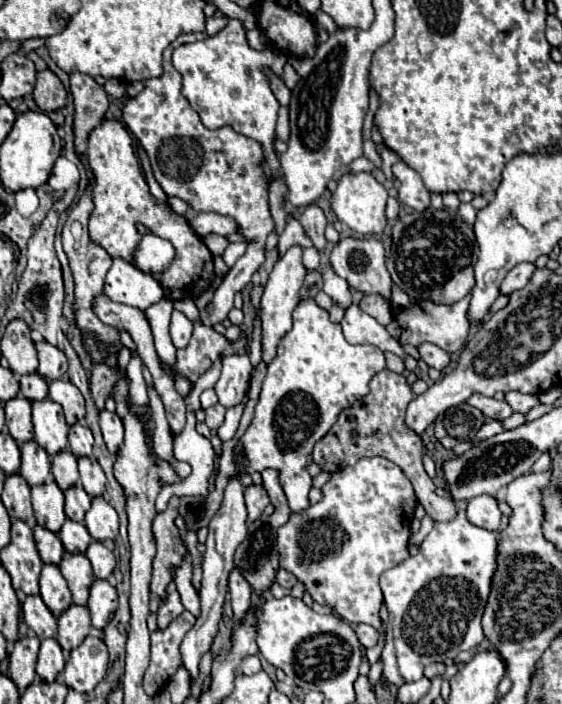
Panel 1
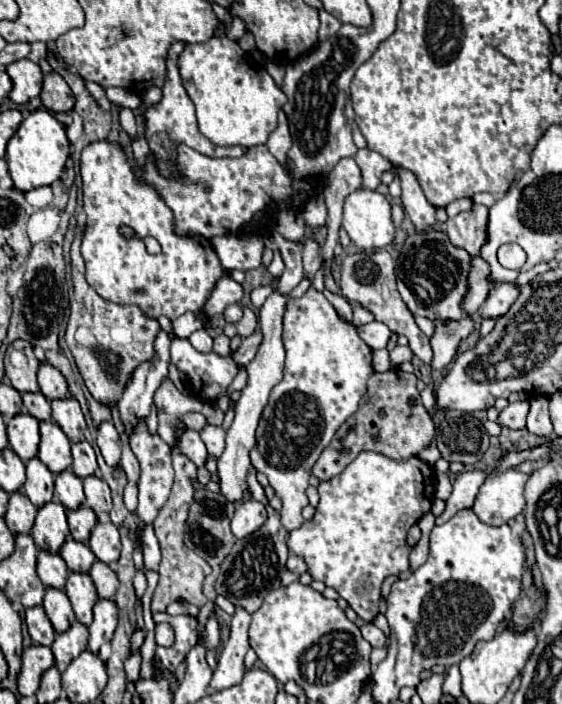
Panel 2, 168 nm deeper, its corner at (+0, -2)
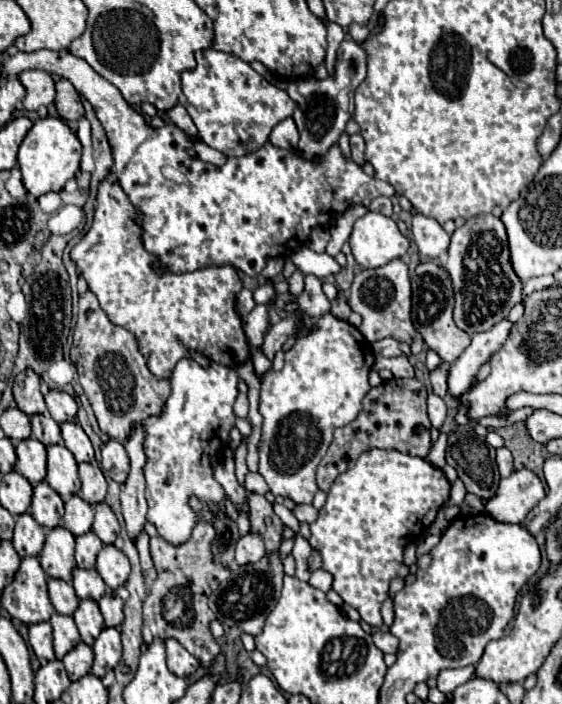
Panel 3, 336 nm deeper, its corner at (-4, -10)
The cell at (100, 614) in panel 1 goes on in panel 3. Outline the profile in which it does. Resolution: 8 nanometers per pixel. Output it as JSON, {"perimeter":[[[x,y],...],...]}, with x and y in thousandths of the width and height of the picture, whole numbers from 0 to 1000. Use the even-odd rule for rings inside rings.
{"perimeter":[[[185,892],[178,903],[171,906],[167,918],[167,946],[164,957],[181,963],[196,949],[203,949],[217,932],[217,915],[214,915],[214,898],[210,892]]]}

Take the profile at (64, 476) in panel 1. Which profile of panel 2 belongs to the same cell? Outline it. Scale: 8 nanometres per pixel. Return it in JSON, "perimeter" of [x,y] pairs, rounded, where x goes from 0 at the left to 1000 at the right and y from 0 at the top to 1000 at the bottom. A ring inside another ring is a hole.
{"perimeter":[[[114,668],[110,673],[103,673],[100,693],[96,693],[96,710],[110,716],[117,724],[139,724],[139,719],[149,716],[146,682],[125,668]]]}

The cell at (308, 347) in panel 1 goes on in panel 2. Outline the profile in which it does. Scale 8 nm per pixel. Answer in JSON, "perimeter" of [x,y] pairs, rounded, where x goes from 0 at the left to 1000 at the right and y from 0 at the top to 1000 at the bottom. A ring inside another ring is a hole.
{"perimeter":[[[548,409],[548,415],[537,423],[512,423],[509,446],[505,446],[505,497],[509,497],[509,514],[505,514],[505,534],[498,545],[488,548],[480,560],[480,571],[466,585],[466,614],[456,614],[456,634],[445,642],[448,662],[459,670],[470,670],[480,682],[480,690],[491,696],[491,702],[502,707],[502,744],[512,756],[537,747],[537,722],[548,716],[544,693],[552,668],[562,659],[569,642],[577,634],[587,631],[591,619],[612,602],[641,574],[641,565],[651,560],[651,543],[665,531],[662,523],[662,497],[637,480],[633,463],[609,455],[594,435],[569,418],[562,409]]]}

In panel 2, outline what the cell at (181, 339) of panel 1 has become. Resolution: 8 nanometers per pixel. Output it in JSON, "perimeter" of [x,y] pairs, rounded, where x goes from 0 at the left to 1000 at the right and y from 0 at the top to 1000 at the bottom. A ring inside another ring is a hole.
{"perimeter":[[[324,480],[306,483],[302,511],[327,531],[338,563],[363,574],[381,574],[423,528],[413,506],[384,509],[381,500],[352,500],[335,483]]]}

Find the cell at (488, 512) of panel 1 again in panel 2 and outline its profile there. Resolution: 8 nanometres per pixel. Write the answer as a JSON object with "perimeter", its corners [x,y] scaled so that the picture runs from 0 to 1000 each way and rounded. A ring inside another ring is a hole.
{"perimeter":[[[918,665],[872,673],[854,690],[840,724],[858,741],[879,747],[918,736],[932,724],[932,690],[940,679],[940,673]]]}

